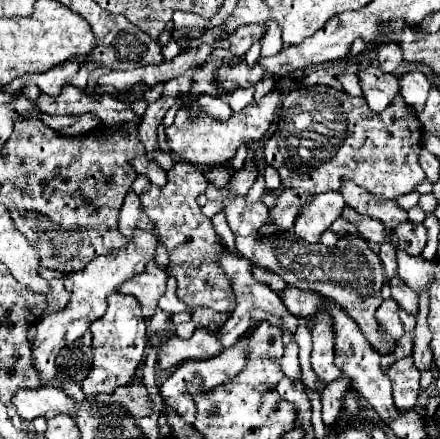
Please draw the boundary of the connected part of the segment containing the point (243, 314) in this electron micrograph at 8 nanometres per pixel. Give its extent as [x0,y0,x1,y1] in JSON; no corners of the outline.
[216,249,298,345]

